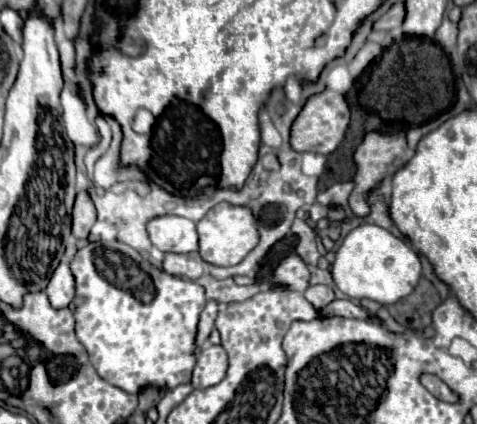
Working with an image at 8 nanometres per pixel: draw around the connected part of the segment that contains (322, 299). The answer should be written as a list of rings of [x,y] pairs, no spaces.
[[[318,284],[318,286],[308,286],[308,290],[306,290],[306,300],[308,300],[316,310],[320,310],[320,308],[324,308],[326,304],[330,304],[330,302],[334,300],[334,292],[332,292],[330,286],[322,286],[322,284]]]

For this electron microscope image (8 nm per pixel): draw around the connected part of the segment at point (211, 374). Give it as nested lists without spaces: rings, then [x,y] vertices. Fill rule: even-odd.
[[[220,344],[204,348],[198,354],[198,362],[192,374],[192,386],[208,388],[218,384],[226,376],[226,368],[228,368],[228,356]]]

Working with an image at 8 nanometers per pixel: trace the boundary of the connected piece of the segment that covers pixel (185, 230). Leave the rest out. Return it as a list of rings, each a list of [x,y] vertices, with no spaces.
[[[156,216],[146,226],[150,242],[162,252],[188,254],[198,250],[196,224],[182,216]]]

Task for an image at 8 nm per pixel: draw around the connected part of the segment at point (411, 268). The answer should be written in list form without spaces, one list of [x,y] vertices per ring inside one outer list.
[[[360,224],[358,228],[354,228],[344,238],[332,264],[334,284],[348,298],[370,298],[380,304],[394,304],[400,298],[408,296],[416,288],[420,274],[422,262],[408,240],[396,238],[386,228],[380,228],[376,224]]]

